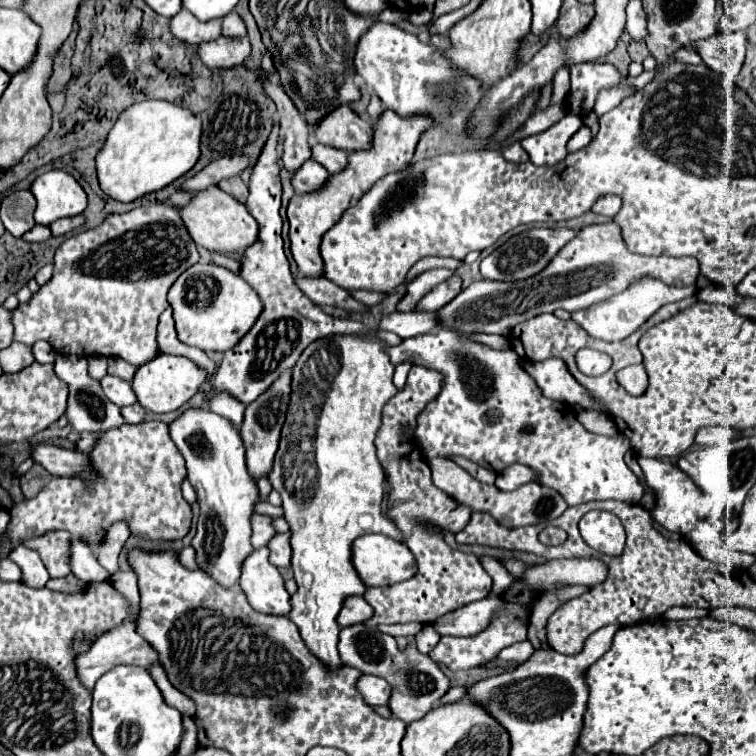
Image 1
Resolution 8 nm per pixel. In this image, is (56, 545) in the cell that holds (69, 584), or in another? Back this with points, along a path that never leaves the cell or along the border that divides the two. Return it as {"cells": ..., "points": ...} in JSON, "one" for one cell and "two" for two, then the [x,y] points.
{"cells":"two","points":[[50,579],[62,578],[68,576],[71,573]]}

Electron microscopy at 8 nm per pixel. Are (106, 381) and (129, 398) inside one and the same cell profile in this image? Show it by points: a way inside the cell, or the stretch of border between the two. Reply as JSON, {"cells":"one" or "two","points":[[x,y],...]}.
{"cells":"one","points":[[116,383]]}

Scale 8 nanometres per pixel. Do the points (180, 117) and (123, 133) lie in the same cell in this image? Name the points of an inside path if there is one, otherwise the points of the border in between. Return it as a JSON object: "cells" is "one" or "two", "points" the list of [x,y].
{"cells":"one","points":[[158,116]]}

